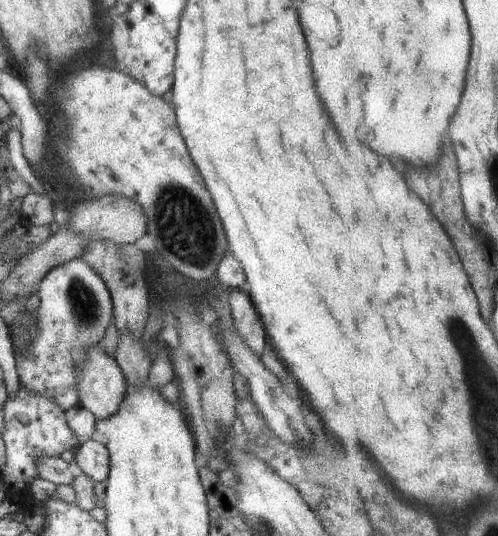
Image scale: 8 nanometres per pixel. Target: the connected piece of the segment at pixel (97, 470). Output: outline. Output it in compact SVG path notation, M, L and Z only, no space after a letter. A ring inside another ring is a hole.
M96 437L79 445L74 456L78 466L90 480L97 483L108 478L109 452L102 439Z

